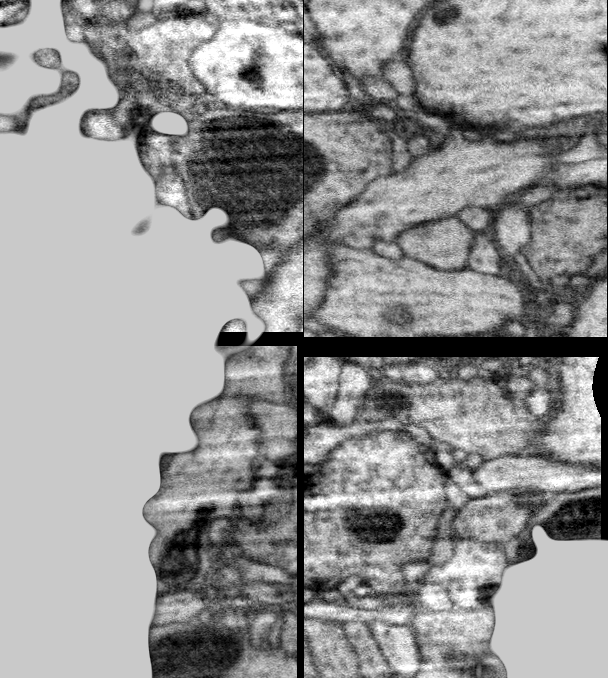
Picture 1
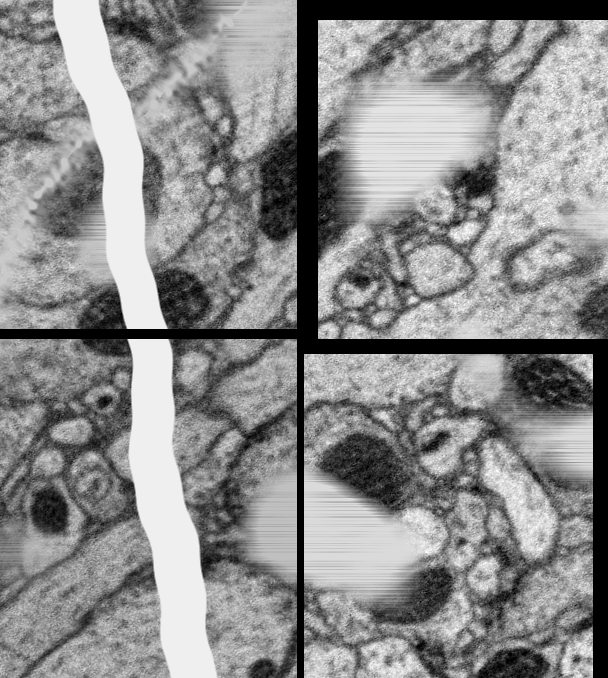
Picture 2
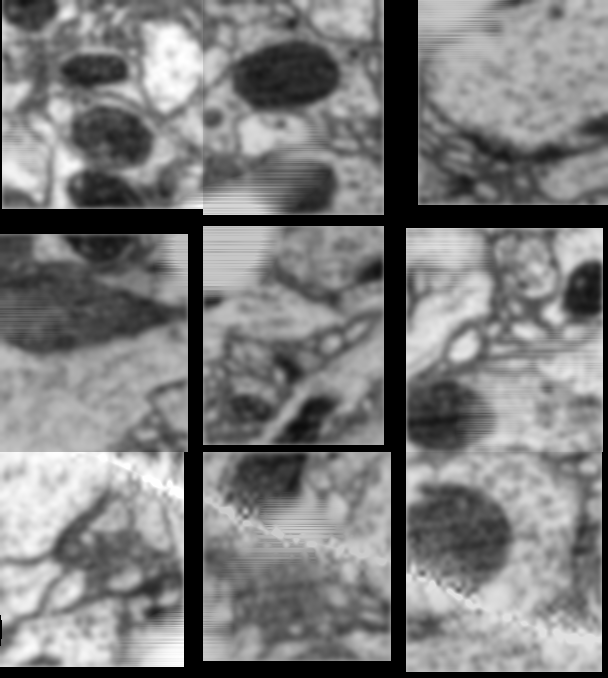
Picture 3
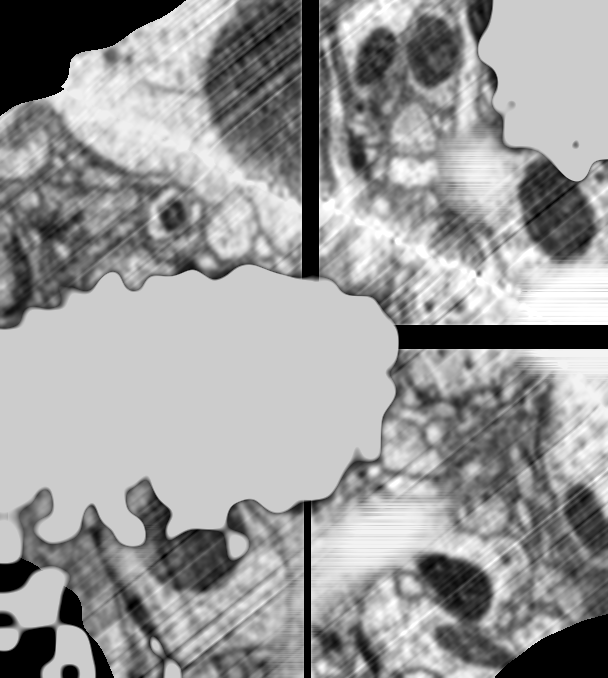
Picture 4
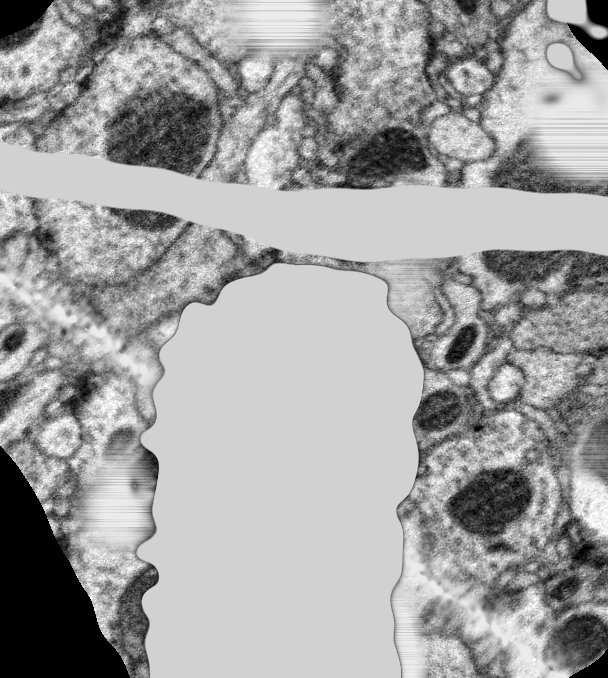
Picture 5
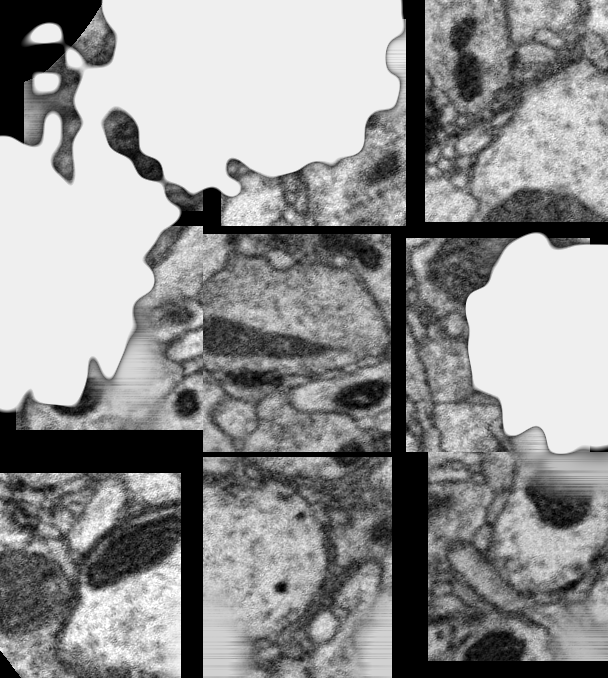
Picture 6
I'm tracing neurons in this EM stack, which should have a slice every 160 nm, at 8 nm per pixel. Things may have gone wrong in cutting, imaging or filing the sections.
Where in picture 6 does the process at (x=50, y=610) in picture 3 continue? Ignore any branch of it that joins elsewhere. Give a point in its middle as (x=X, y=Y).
(x=529, y=3)

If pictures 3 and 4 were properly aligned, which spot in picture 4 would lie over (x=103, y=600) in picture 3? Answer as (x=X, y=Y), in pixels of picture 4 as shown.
(x=9, y=204)

